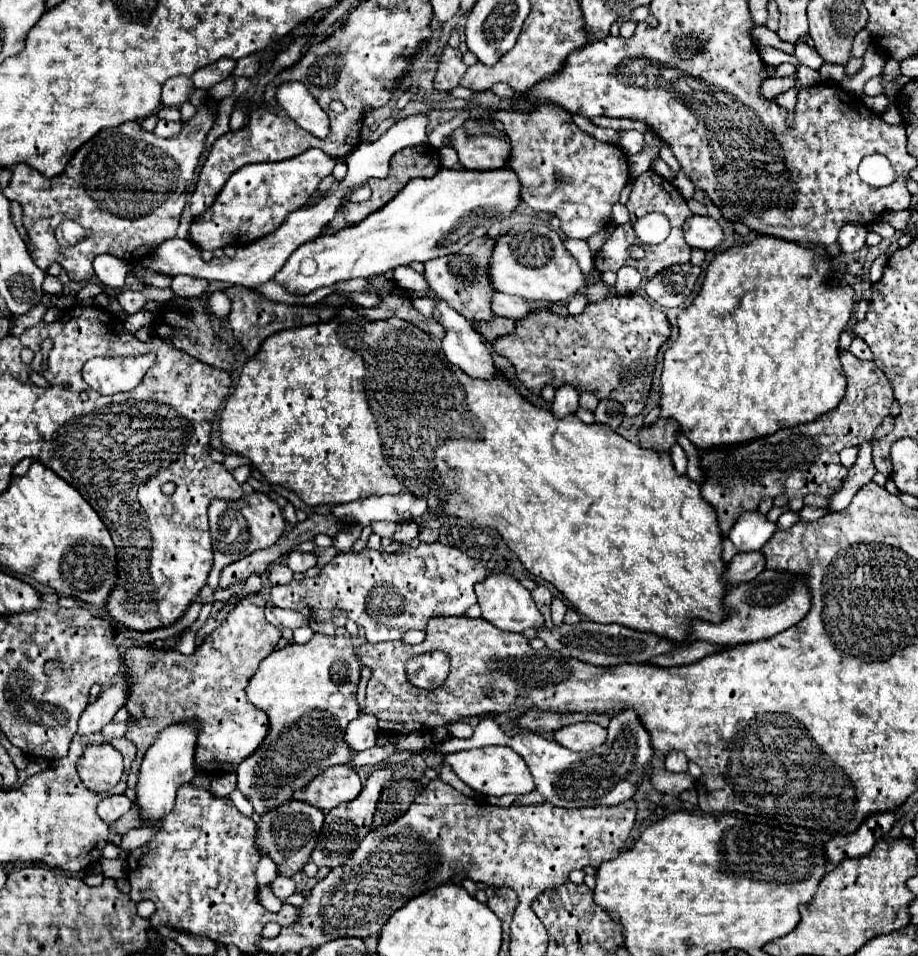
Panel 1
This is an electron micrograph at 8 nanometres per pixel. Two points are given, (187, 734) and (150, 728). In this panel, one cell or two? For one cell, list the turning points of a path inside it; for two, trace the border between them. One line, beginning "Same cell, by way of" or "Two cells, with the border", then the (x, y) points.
Two cells, with the border (137, 781), (145, 753), (153, 745), (159, 733), (167, 727), (183, 723), (194, 722), (198, 726), (197, 744), (194, 754), (194, 764), (197, 772)

